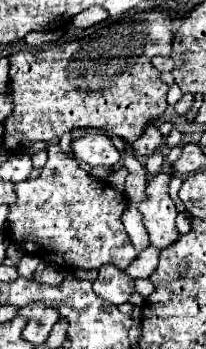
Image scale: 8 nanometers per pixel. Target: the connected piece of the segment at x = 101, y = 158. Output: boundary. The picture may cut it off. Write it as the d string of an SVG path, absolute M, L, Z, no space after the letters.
M84 130L84 136L72 140L70 150L76 160L90 166L114 168L120 162L120 152L114 148L112 140L96 130Z

